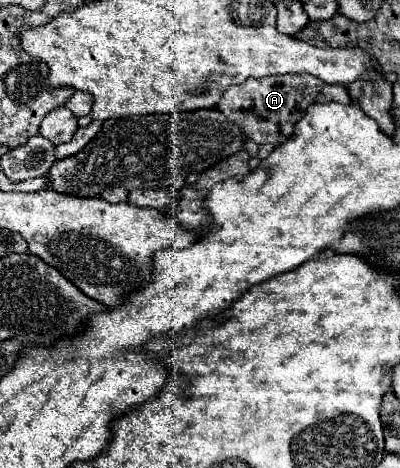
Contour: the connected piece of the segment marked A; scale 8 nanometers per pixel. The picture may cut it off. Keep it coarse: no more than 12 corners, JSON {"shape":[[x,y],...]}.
{"shape":[[309,73],[251,77],[217,111],[247,139],[279,145],[311,103],[349,103]]}

